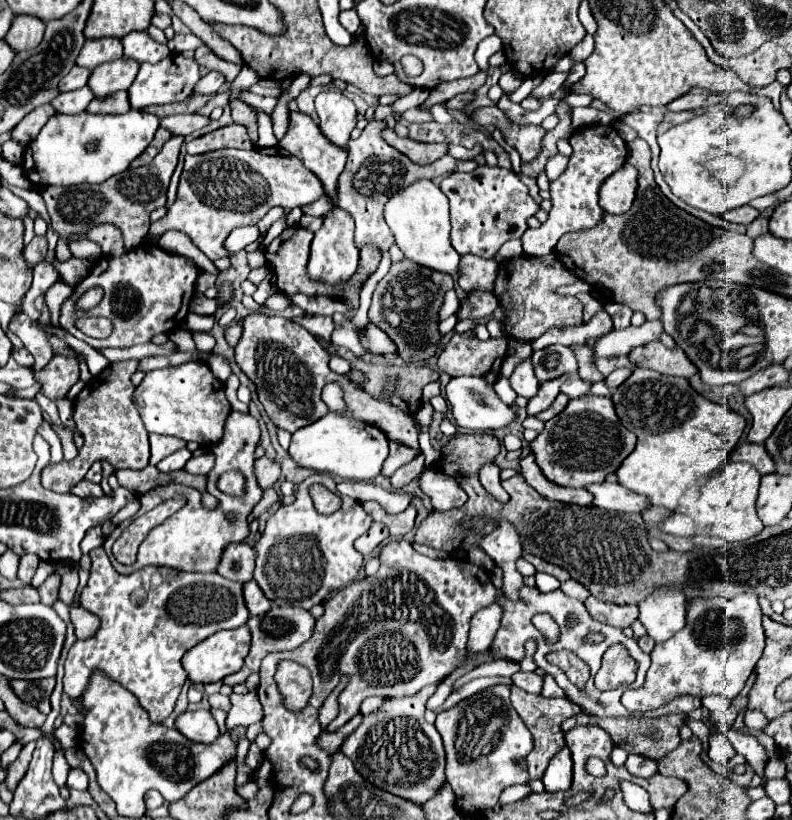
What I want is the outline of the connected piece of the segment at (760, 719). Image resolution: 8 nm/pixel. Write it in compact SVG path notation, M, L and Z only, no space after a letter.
M746 709L746 713L744 713L744 723L746 723L746 727L752 727L752 729L756 729L756 731L762 731L762 729L764 729L764 723L768 723L768 719L764 717L762 711Z

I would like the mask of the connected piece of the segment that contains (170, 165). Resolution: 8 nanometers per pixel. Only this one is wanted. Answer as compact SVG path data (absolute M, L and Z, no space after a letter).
M174 135L170 141L166 141L162 151L154 157L150 165L138 167L138 169L126 169L124 173L118 173L98 185L72 185L72 187L48 185L40 189L48 205L52 227L60 237L68 241L70 253L74 257L84 257L84 259L88 259L88 255L98 255L98 259L102 257L102 249L98 247L98 243L92 243L88 239L70 241L70 235L84 233L98 223L114 223L116 227L120 227L126 249L136 249L144 243L150 227L150 213L166 205L166 189L176 169L182 143L184 143L184 137Z

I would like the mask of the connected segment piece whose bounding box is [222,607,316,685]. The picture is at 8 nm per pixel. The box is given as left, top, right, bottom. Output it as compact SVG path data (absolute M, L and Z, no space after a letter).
M272 607L272 609L270 609L268 613L264 613L264 615L250 617L250 619L248 619L248 627L250 627L250 633L252 633L252 645L250 645L250 653L248 653L248 657L246 657L244 669L240 669L240 673L228 675L222 682L226 685L244 683L244 681L248 679L248 675L258 673L260 661L262 661L268 653L296 649L298 645L306 643L306 641L312 637L312 633L314 633L314 625L316 625L316 619L314 619L306 609L300 609L300 607Z

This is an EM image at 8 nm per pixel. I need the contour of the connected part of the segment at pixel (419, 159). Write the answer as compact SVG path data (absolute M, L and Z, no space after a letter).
M388 129L388 133L384 133L384 137L386 137L388 145L400 149L416 165L428 165L428 163L432 163L432 161L436 161L436 159L440 159L442 155L448 153L448 143L436 143L436 145L418 143L418 141L412 141L412 139L398 137L392 129Z

